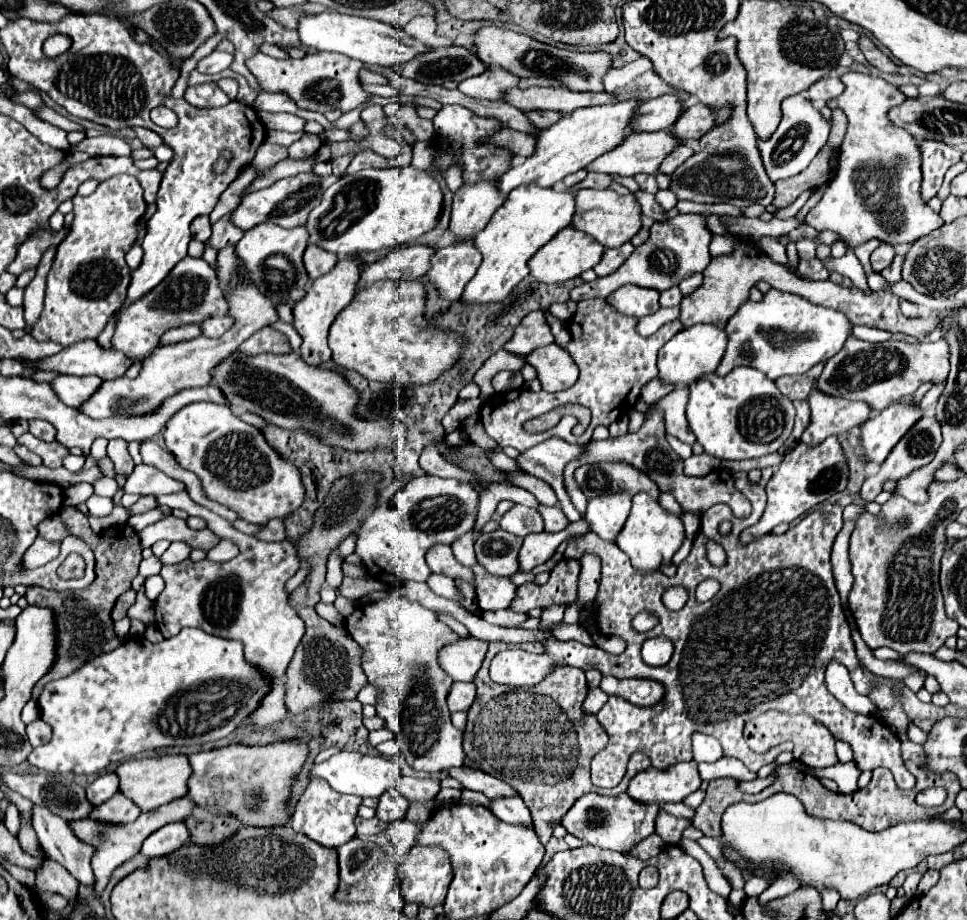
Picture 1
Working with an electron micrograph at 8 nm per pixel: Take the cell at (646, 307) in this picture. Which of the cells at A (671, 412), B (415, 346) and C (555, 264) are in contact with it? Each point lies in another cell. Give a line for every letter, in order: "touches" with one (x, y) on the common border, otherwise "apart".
A: apart
B: apart
C: apart

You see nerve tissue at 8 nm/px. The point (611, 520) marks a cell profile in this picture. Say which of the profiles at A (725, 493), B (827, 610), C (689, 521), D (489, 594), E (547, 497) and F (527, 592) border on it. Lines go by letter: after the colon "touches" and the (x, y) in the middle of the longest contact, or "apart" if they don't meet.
A: touches (585, 508)
B: touches (601, 538)
C: apart
D: apart
E: apart
F: apart

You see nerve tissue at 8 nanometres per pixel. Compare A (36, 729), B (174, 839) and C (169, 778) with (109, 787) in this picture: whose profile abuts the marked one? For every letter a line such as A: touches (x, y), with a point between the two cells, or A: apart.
A: apart
B: apart
C: touches (118, 780)

